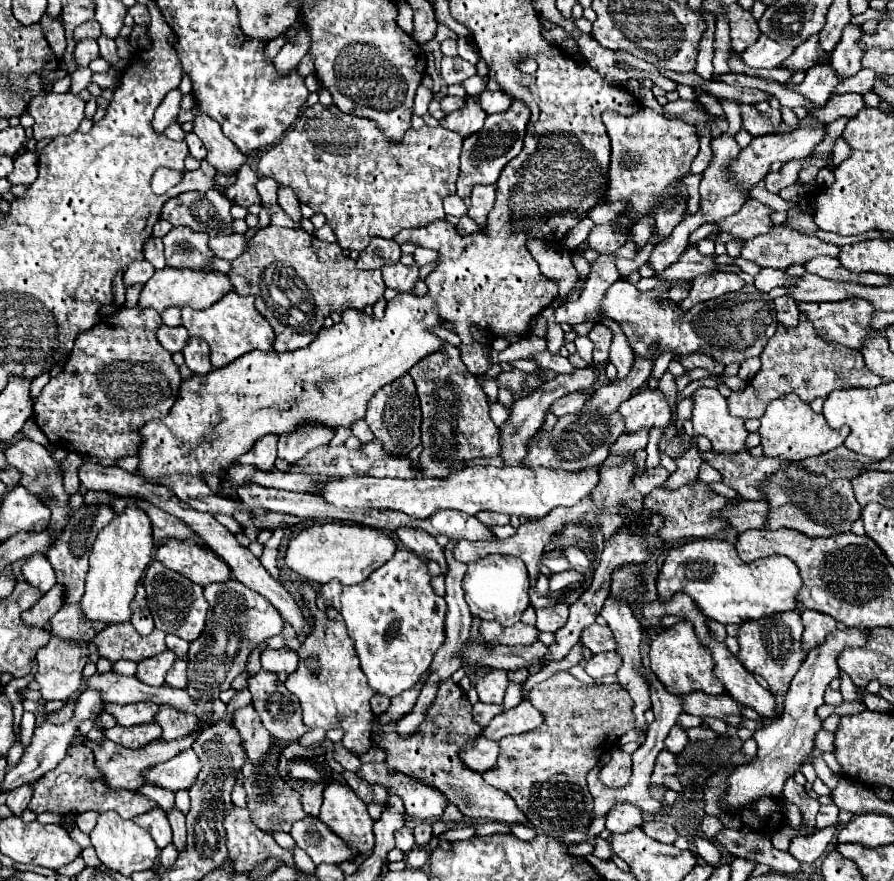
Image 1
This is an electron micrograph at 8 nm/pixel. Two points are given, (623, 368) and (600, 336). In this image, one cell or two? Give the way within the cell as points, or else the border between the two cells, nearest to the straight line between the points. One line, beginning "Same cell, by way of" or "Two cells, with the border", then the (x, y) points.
Two cells, with the border (600, 322), (602, 325), (605, 325), (608, 329), (610, 329), (610, 331), (613, 333), (613, 341), (611, 342), (611, 347), (609, 350), (609, 362)

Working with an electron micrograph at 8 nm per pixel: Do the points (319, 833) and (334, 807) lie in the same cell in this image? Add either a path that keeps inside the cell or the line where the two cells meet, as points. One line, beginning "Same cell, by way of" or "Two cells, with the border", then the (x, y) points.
Two cells, with the border (318, 816), (318, 819), (328, 826), (328, 829), (333, 830), (346, 845), (350, 846), (350, 849), (353, 849), (358, 854), (358, 857)

